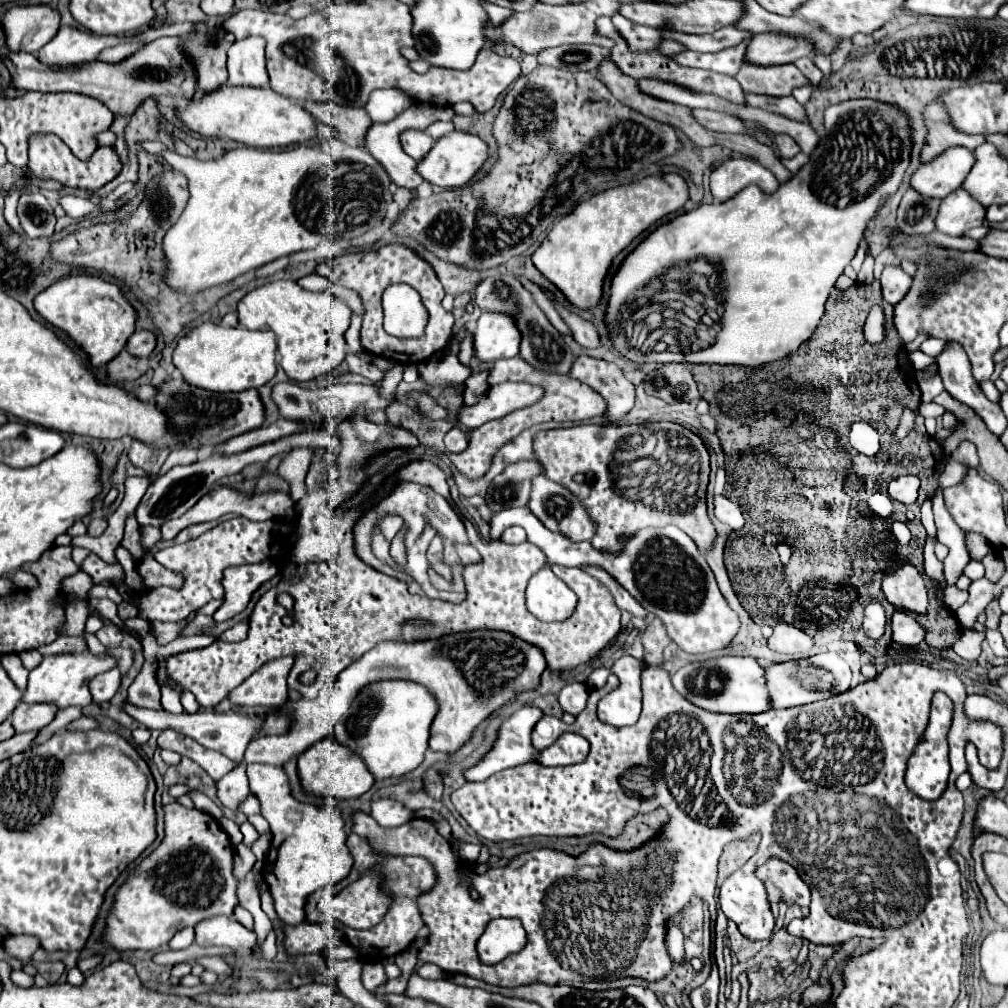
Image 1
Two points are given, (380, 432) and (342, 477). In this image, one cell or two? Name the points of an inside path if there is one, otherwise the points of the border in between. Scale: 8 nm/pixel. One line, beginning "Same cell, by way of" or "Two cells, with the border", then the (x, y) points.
Same cell, by way of (378, 443)

